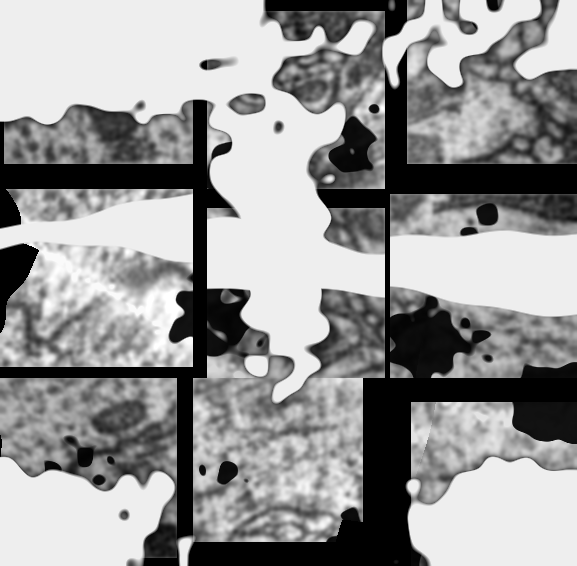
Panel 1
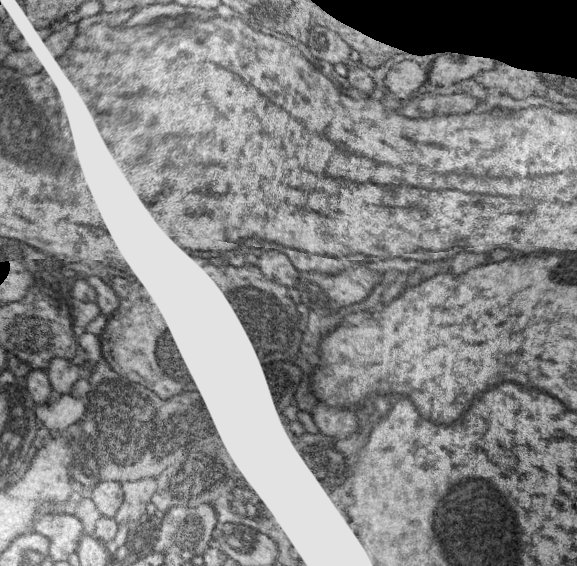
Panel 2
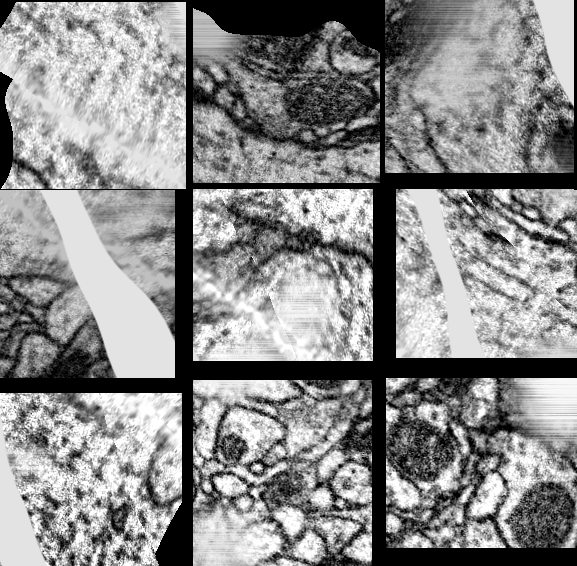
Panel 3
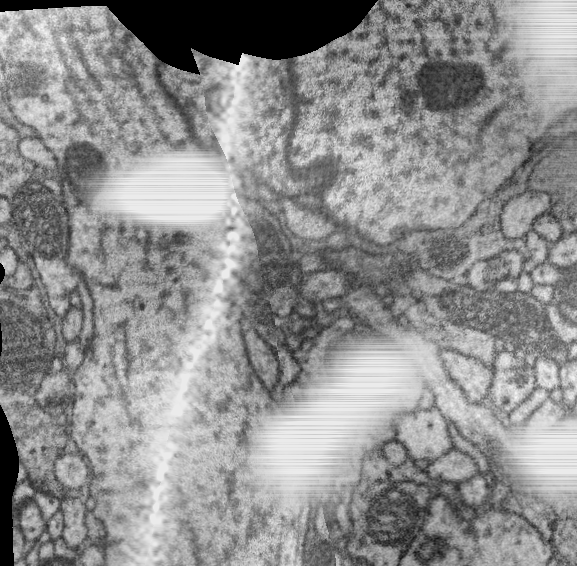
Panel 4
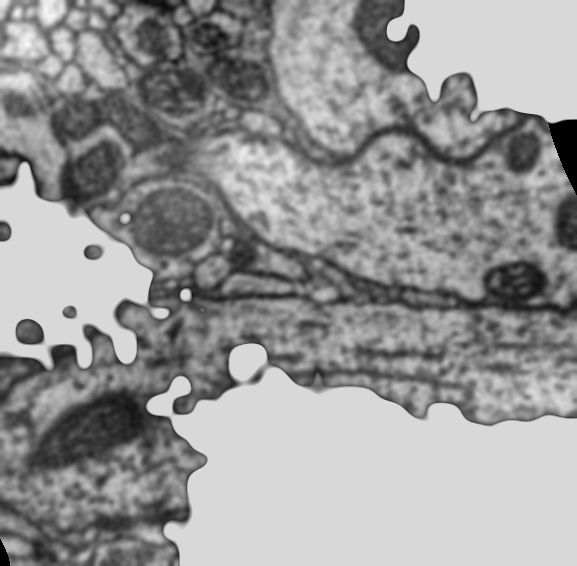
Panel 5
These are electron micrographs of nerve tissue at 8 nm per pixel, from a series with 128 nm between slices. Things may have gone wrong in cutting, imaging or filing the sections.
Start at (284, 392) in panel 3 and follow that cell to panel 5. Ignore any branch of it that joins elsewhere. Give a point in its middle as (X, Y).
(94, 59)

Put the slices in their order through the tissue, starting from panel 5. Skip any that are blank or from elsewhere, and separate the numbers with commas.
5, 2, 1, 4, 3

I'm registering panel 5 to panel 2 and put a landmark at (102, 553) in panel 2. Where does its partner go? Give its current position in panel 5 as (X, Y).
(67, 27)

